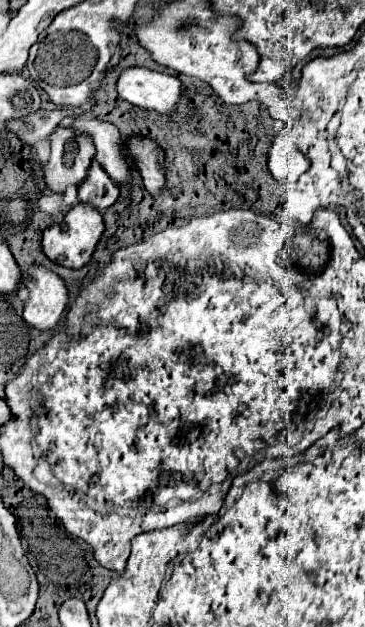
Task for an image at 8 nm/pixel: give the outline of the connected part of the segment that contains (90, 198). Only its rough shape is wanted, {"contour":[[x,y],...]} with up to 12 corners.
{"contour":[[93,160],[81,202],[105,210],[119,196],[117,184]]}

